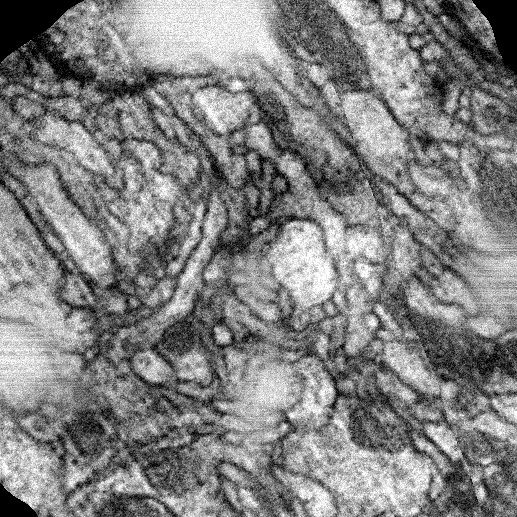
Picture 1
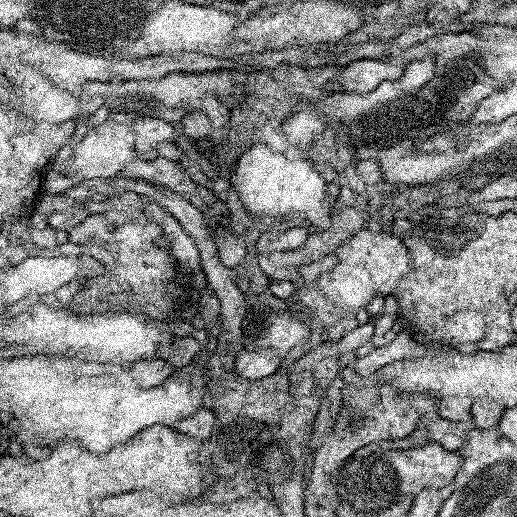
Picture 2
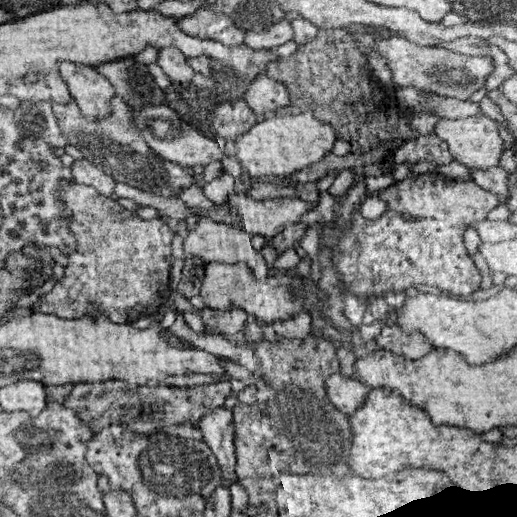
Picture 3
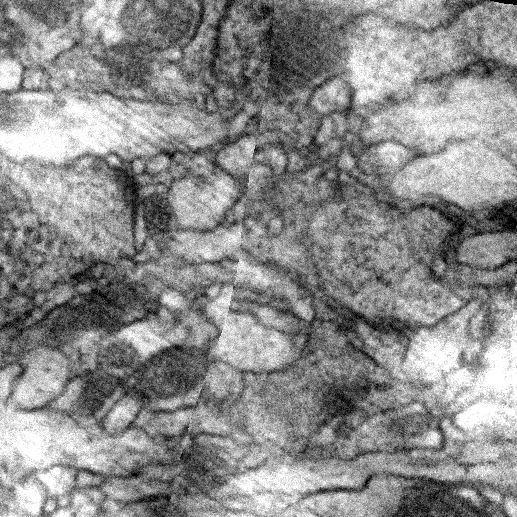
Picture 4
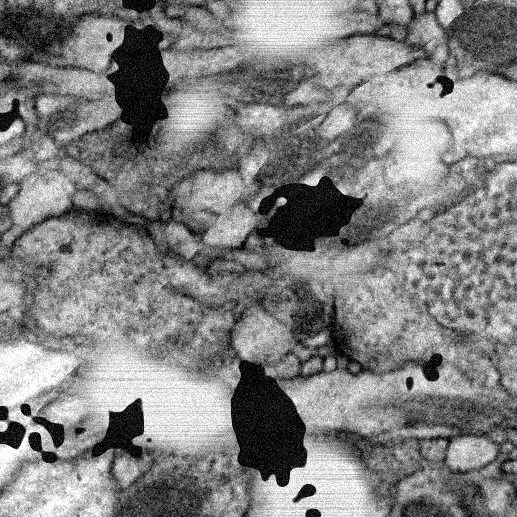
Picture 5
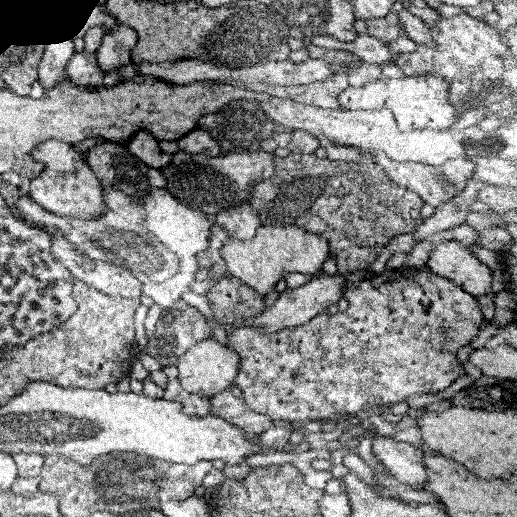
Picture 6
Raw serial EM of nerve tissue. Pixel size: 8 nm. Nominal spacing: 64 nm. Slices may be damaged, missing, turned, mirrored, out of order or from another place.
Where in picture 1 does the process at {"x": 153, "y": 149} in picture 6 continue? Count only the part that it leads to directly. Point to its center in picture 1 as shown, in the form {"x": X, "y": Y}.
{"x": 485, "y": 324}

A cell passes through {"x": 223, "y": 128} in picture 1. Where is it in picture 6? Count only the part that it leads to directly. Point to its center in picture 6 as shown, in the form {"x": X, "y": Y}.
{"x": 454, "y": 260}

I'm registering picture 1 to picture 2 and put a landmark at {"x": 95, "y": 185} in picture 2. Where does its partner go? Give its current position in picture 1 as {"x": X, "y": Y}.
{"x": 179, "y": 126}

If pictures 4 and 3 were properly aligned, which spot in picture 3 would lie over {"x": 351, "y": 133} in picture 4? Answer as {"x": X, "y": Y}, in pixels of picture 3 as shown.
{"x": 372, "y": 362}

